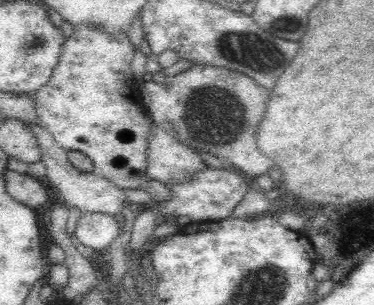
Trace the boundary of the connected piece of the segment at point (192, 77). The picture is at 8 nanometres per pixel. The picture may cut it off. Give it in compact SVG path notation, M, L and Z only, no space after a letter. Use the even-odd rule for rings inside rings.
M191 66L169 78L167 84L161 84L161 80L141 82L139 88L141 92L137 98L151 112L153 122L181 144L193 148L197 154L217 156L219 160L235 166L235 170L251 182L273 168L273 160L261 154L255 146L255 134L271 96L255 80L225 68Z

